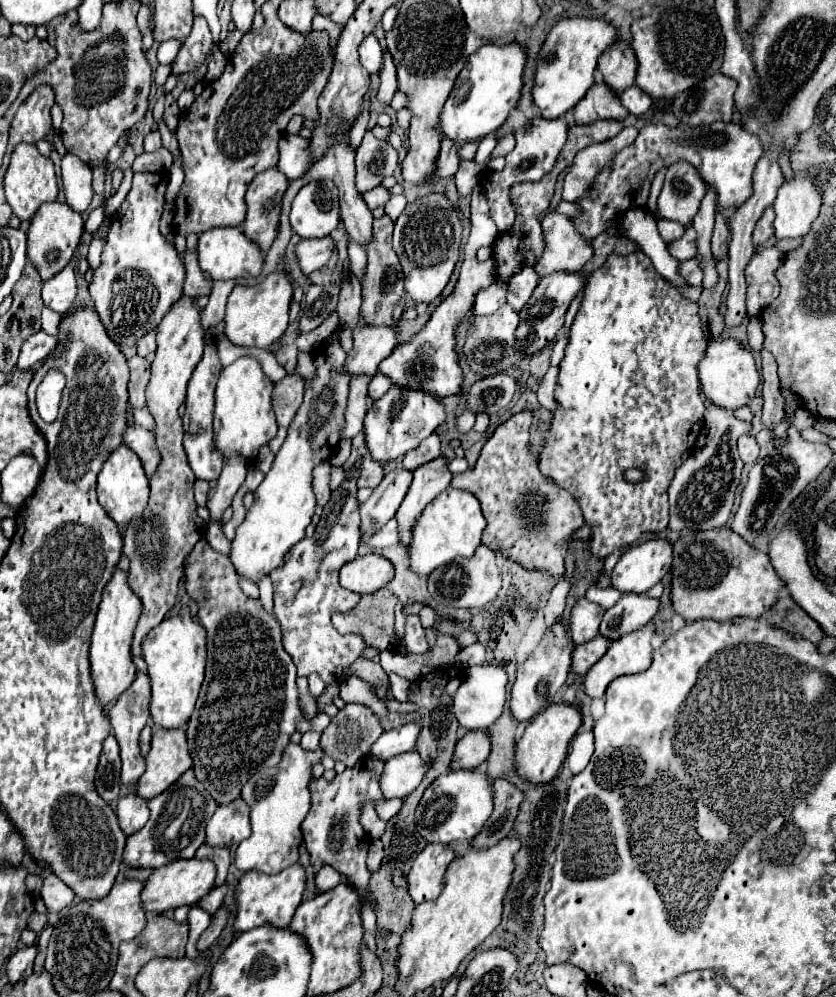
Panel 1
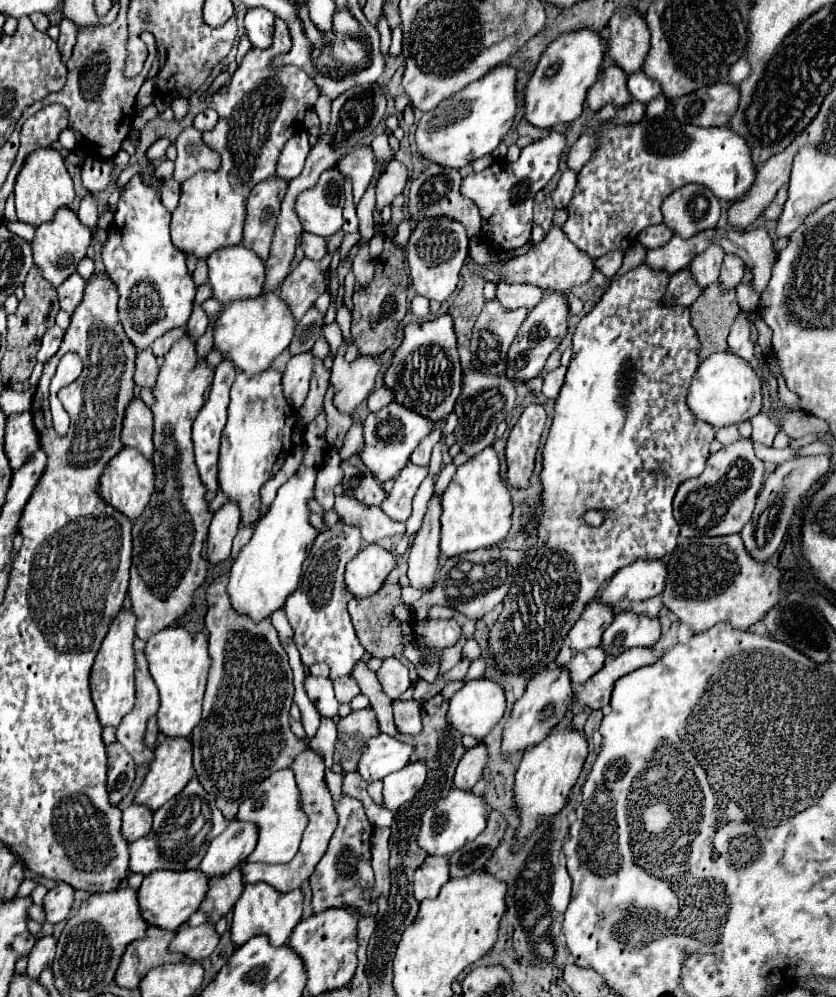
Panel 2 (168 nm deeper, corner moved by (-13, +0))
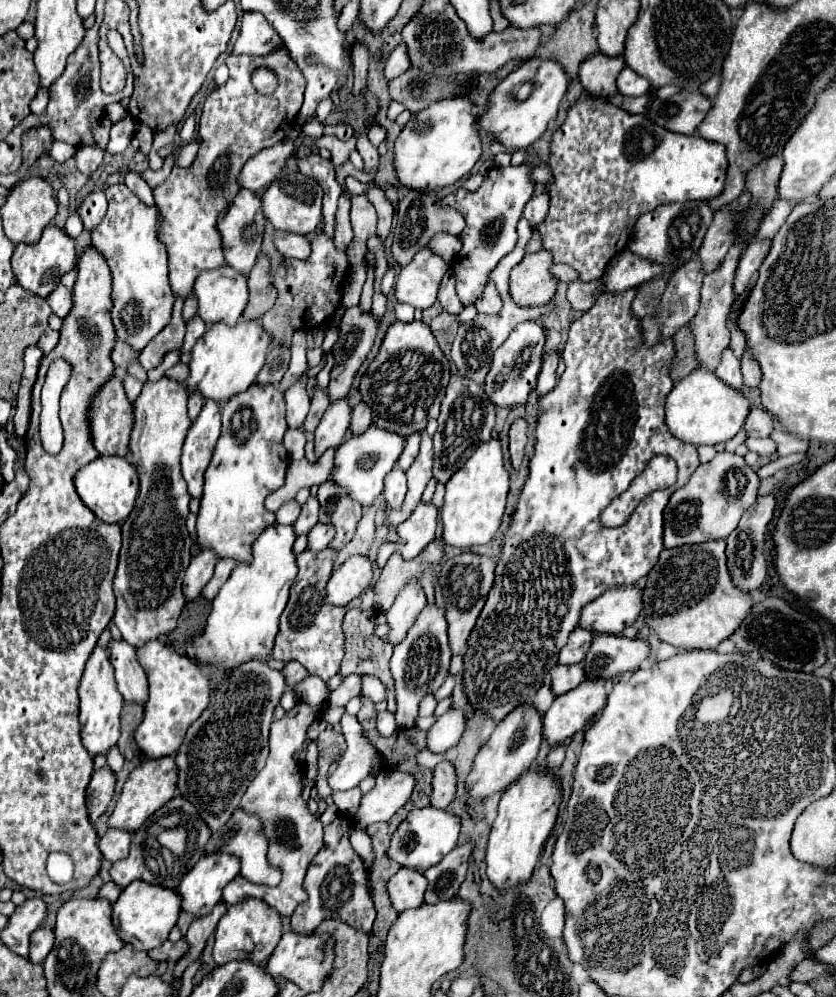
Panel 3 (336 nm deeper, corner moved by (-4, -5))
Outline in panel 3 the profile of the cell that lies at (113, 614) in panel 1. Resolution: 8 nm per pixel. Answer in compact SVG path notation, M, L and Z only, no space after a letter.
M96 648L86 662L86 670L80 680L80 724L82 724L82 744L92 758L108 754L120 738L120 710L124 698L116 690L116 680L112 674L112 664L108 662L106 648Z

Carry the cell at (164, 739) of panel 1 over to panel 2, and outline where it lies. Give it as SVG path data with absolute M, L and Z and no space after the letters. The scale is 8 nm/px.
M167 737L155 747L155 761L149 765L149 773L143 785L135 793L135 803L143 803L149 809L157 811L163 803L175 797L195 775L193 769L193 743L187 737Z

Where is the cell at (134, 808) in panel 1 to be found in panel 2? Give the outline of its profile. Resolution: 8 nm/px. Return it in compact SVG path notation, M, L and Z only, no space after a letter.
M133 803L127 809L123 809L123 837L129 843L145 837L151 831L151 823L153 811L149 807Z

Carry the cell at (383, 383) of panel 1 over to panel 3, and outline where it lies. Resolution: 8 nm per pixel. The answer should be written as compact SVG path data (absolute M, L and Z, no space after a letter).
M362 402L356 404L352 408L352 420L350 420L350 430L354 436L366 432L366 428L372 424L372 414L368 410L368 406L364 406Z

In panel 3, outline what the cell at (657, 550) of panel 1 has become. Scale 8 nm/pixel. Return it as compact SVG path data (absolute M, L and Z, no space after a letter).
M624 586L606 590L600 598L584 606L578 626L594 634L622 634L626 626L632 626L642 610L642 598L638 586Z

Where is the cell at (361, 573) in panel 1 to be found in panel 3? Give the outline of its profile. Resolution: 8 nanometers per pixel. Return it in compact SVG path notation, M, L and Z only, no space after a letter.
M352 556L332 572L326 584L326 600L332 606L348 606L364 594L370 580L372 562L366 556Z

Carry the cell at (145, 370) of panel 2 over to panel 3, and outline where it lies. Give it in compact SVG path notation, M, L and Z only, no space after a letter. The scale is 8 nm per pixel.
M116 340L114 348L112 348L112 362L114 362L116 366L128 368L128 364L130 364L130 362L134 362L134 360L138 360L138 354L136 354L136 352L132 352L132 350L130 350L130 346L128 346L126 342Z

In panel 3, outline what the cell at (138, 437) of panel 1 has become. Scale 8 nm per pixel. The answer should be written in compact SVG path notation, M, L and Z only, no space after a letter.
M112 376L106 384L98 388L88 408L88 424L92 446L100 456L124 456L128 458L128 438L132 432L132 404L126 398L122 382Z

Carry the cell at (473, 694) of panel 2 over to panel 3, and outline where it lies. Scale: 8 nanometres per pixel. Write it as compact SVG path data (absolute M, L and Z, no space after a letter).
M450 708L428 730L428 734L426 734L428 746L426 748L434 754L444 754L448 748L458 744L462 730L464 730L464 714L460 710Z

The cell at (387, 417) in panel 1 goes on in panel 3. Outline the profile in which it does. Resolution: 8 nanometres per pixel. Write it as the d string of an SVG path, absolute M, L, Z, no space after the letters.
M370 426L360 436L350 436L338 450L334 458L334 468L330 474L330 480L348 490L350 498L362 504L364 508L370 508L376 498L384 490L384 478L394 468L400 450L404 448L404 438L396 434L388 434L386 430L376 430L376 426Z

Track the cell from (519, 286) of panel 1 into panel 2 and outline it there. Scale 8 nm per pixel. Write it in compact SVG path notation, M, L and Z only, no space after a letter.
M505 283L497 285L497 299L505 309L519 309L519 307L533 309L543 297L543 293L545 291L535 285L505 285Z

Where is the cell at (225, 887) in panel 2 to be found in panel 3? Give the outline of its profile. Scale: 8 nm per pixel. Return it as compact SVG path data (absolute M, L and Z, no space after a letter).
M220 902L220 906L216 906L216 910L212 910L212 914L208 914L208 918L196 918L196 920L190 924L190 928L188 928L188 932L186 932L186 936L184 936L186 942L190 944L190 948L188 948L186 956L182 956L182 958L176 962L176 966L174 966L174 980L180 980L182 974L184 974L184 970L188 968L188 964L192 964L194 960L200 958L200 954L202 954L202 950L204 950L204 946L206 946L208 936L214 932L218 920L220 920L222 914L224 914L224 908L226 908L224 902Z

